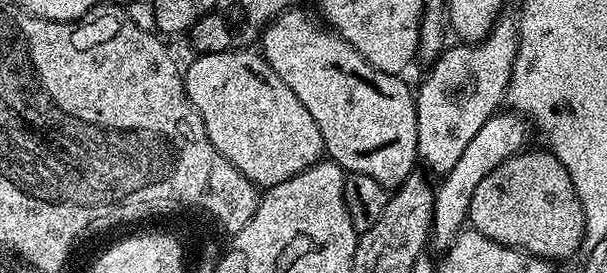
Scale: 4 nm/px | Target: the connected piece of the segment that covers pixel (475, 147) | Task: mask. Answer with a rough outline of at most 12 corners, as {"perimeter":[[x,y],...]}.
{"perimeter":[[496,112],[435,193],[439,250],[468,223],[473,190],[528,147],[528,121]]}

